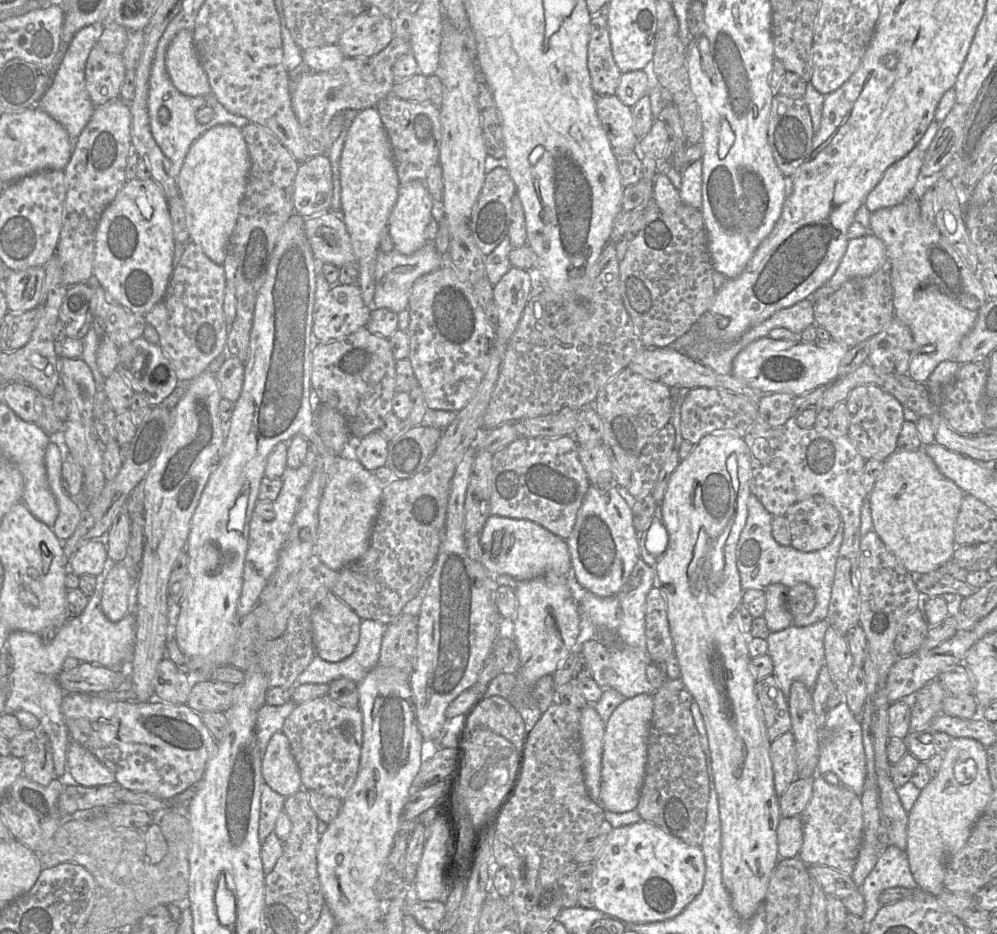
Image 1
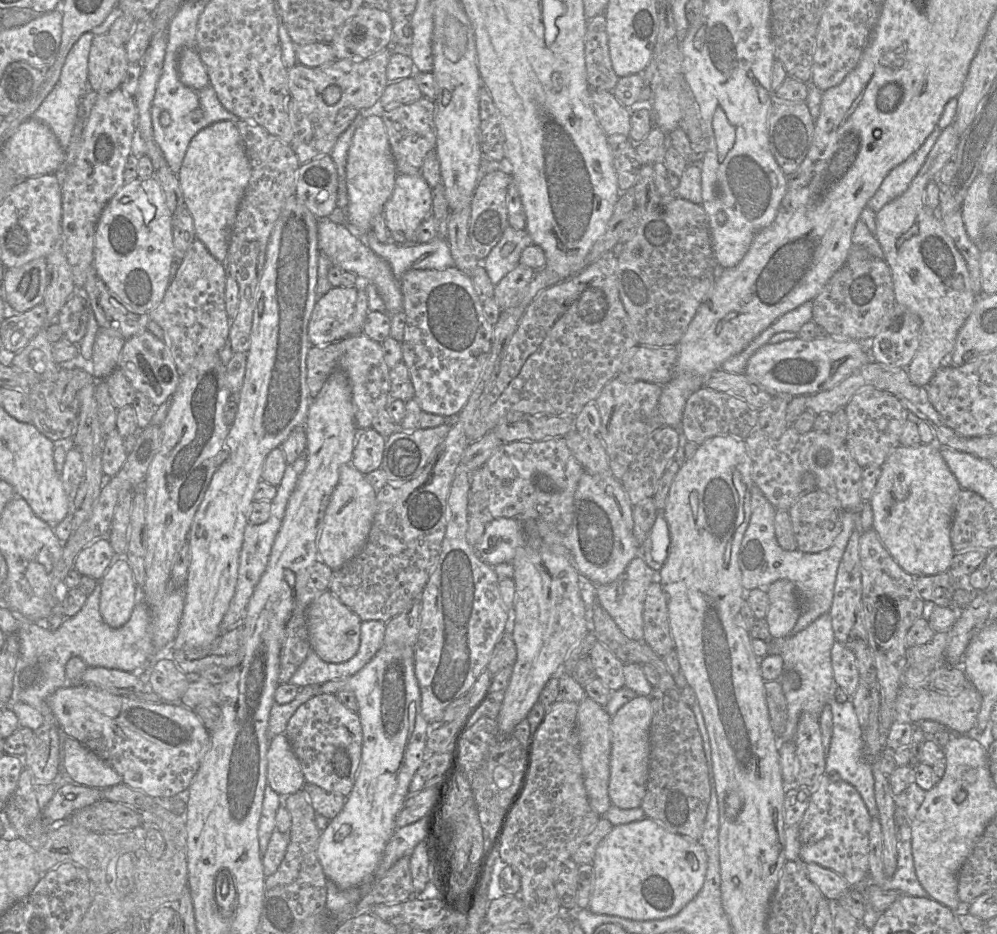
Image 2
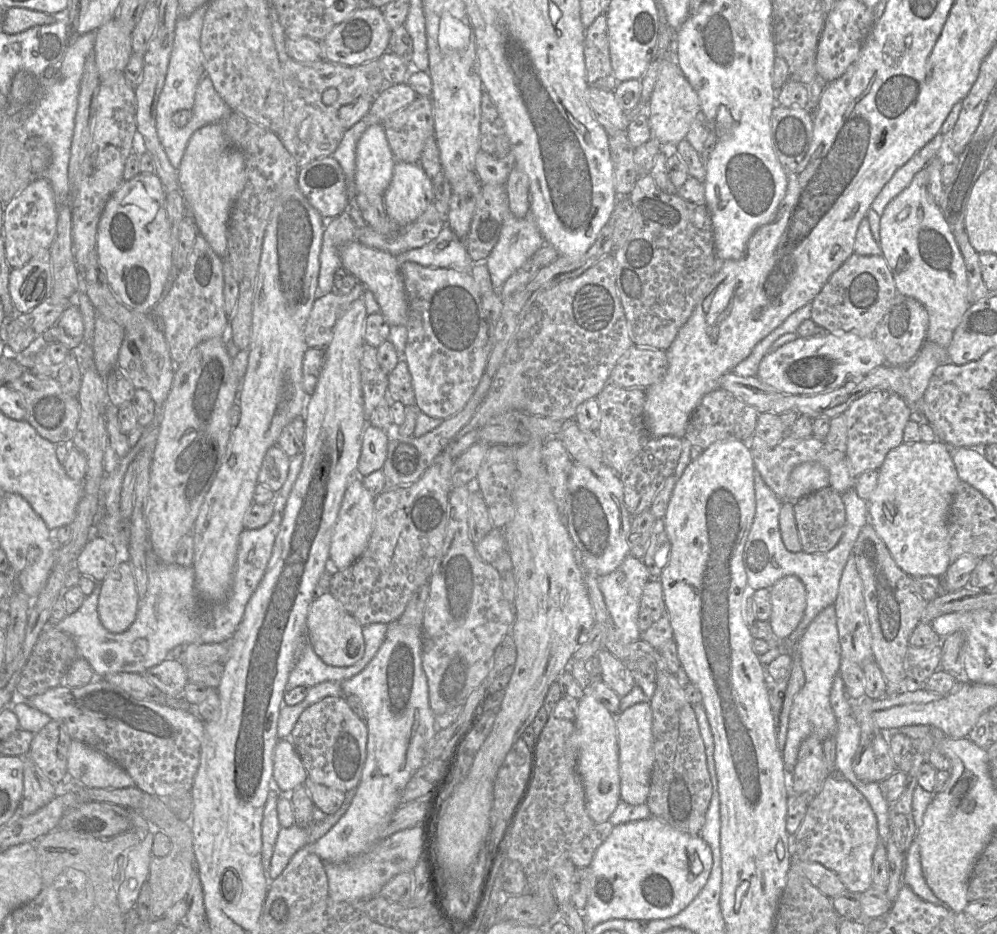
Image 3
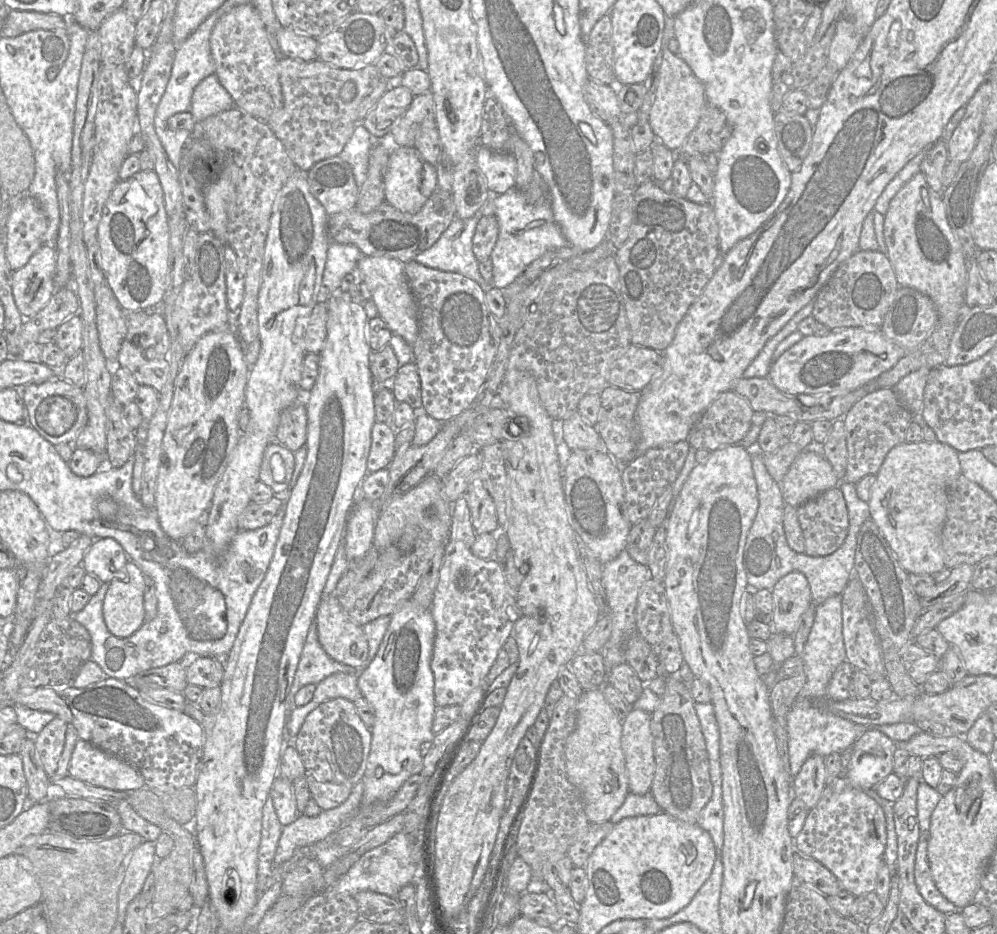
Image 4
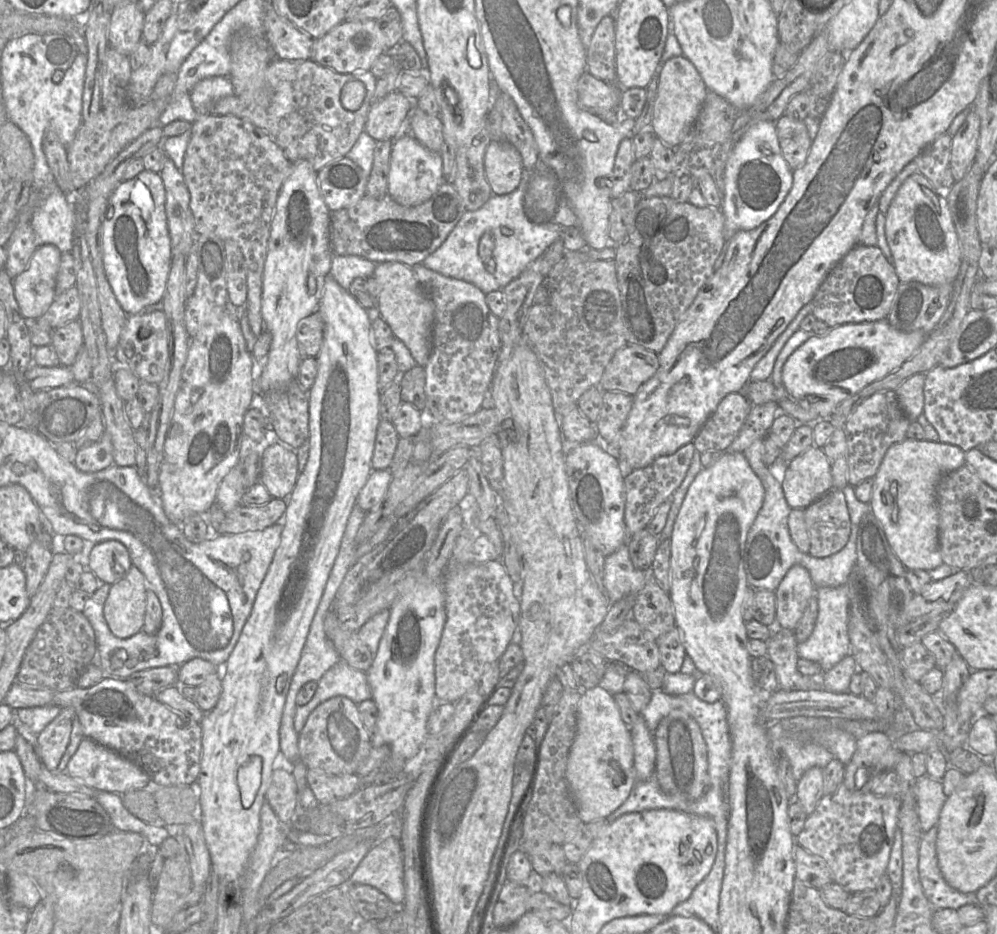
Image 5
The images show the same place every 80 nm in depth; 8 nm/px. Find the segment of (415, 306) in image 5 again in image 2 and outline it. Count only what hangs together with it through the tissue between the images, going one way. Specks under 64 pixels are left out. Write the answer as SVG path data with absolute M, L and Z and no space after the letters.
M331 218L319 219L317 236L319 253L326 255L332 266L354 273L362 282L373 283L390 315L403 311L401 280L393 274L389 263L365 244L363 238L350 231L341 220Z

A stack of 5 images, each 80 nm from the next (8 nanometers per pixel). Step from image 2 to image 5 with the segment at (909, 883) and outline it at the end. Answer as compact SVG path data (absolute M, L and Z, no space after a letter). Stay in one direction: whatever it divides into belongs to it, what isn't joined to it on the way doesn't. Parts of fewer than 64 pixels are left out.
M937 827L931 828L922 834L919 846L918 871L924 895L936 909L958 910L965 905L978 904L975 893L961 893L952 888L944 879L936 854Z

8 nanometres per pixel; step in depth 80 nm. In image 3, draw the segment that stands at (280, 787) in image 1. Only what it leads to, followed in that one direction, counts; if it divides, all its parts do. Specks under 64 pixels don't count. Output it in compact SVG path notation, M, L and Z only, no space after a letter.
M279 739L273 754L273 785L283 794L290 794L303 785L308 777L300 756L293 743Z

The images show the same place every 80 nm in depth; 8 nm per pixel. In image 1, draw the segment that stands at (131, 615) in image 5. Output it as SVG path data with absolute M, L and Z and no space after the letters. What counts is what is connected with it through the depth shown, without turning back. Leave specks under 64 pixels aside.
M115 563L108 572L101 594L101 609L111 622L118 622L128 611L130 589L136 580L123 563Z

